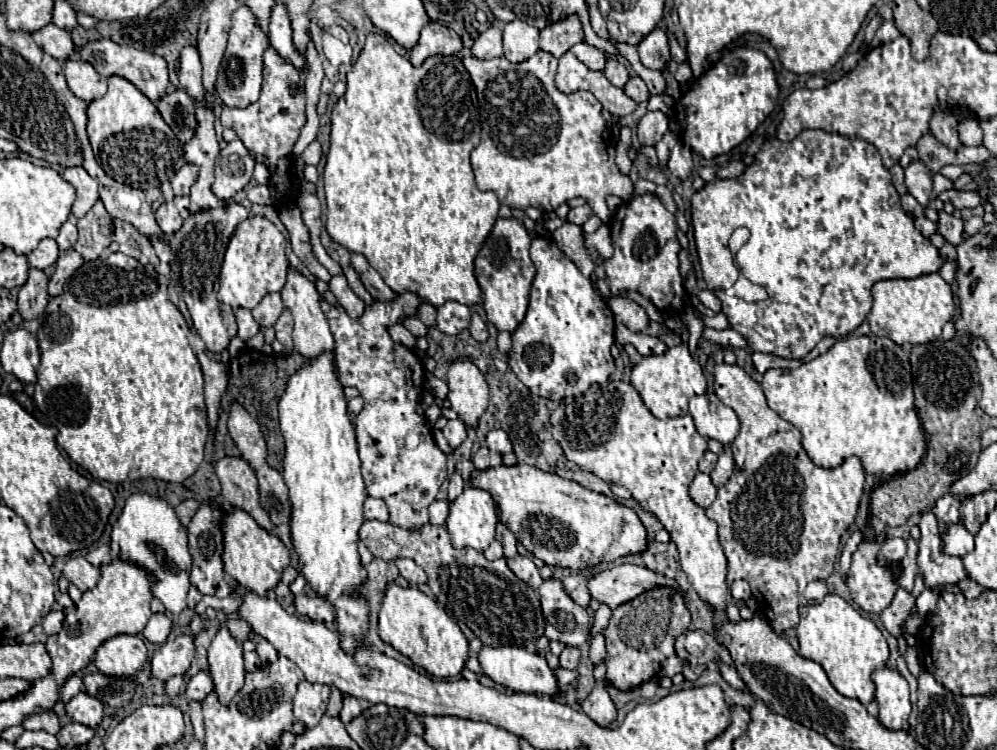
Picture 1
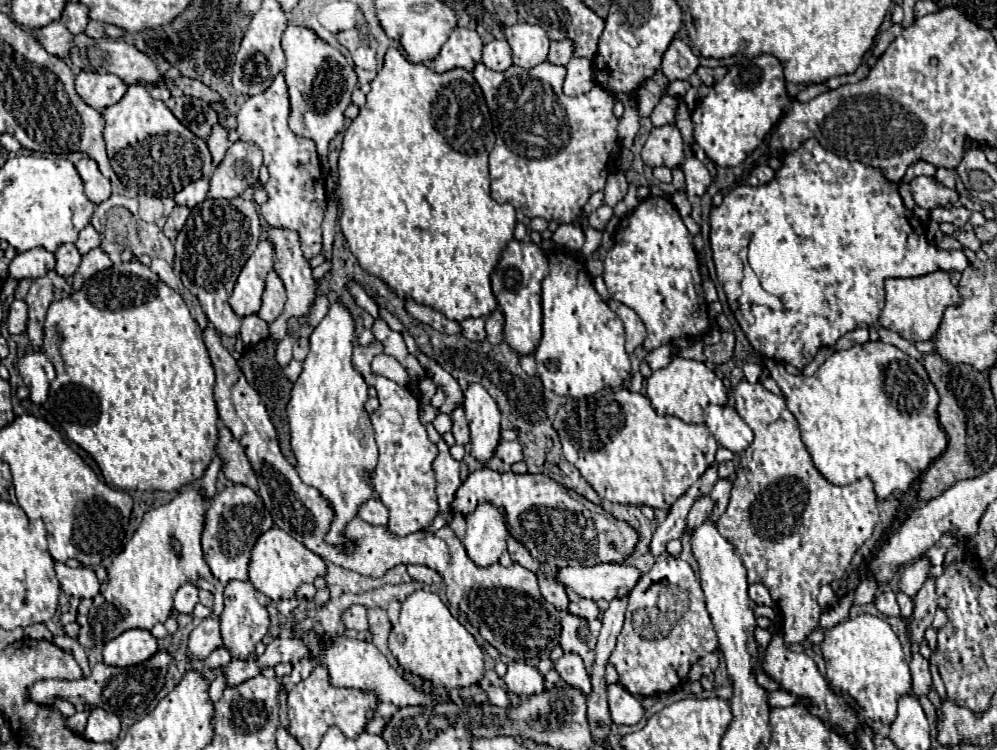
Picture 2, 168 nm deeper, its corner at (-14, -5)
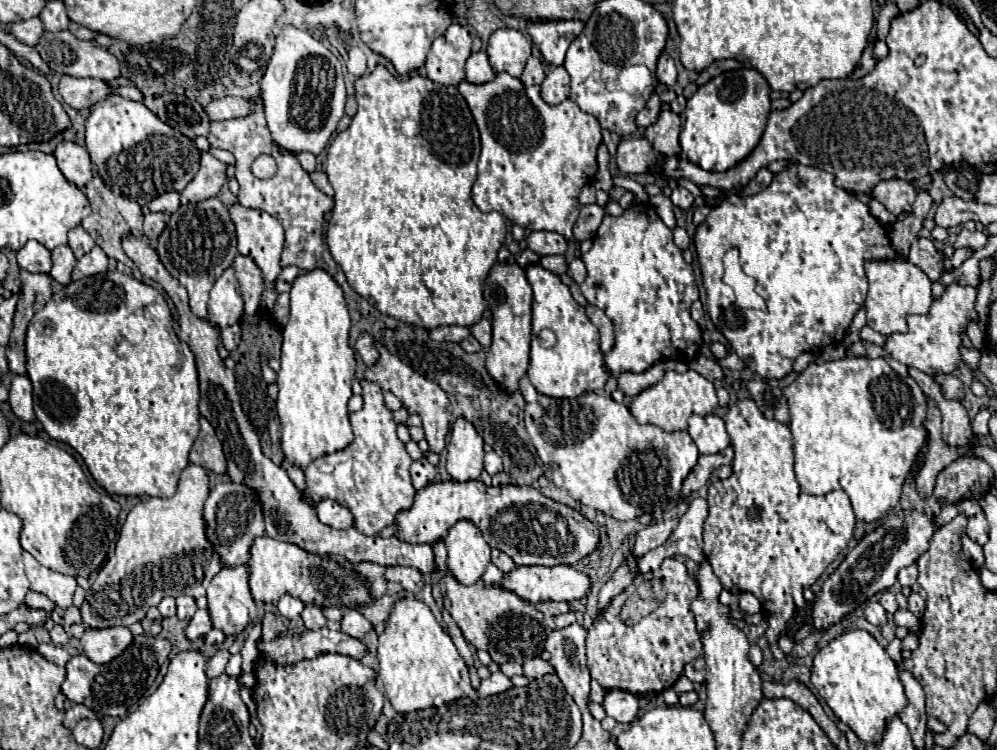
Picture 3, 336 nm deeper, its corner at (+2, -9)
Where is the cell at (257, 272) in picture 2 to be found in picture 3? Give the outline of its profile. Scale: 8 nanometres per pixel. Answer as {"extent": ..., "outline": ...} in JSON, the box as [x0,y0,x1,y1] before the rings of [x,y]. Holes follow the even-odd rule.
{"extent":[208,266,244,328],"outline":[[[230,266],[210,290],[208,320],[218,328],[226,328],[240,322],[242,314],[244,314],[244,302],[240,294],[240,284]]]}

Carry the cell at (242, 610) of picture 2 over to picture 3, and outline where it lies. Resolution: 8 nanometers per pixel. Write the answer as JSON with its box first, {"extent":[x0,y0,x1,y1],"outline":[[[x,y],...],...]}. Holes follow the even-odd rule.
{"extent":[208,568,256,636],"outline":[[[222,568],[208,586],[208,612],[212,626],[236,636],[256,618],[256,604],[248,588],[248,568]]]}

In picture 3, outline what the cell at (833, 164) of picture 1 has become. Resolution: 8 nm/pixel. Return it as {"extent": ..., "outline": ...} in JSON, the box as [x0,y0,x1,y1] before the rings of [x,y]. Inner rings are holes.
{"extent":[693,162,900,378],"outline":[[[790,162],[780,174],[774,176],[768,188],[754,196],[728,194],[698,226],[693,243],[702,271],[707,293],[706,305],[712,322],[716,322],[716,318],[722,318],[724,310],[736,300],[732,288],[722,281],[723,257],[730,248],[740,250],[740,264],[744,274],[756,280],[756,292],[766,300],[768,312],[744,310],[736,306],[736,314],[720,322],[720,332],[728,342],[732,342],[734,352],[744,360],[744,364],[762,378],[784,378],[788,372],[792,372],[792,364],[802,352],[820,350],[832,342],[842,342],[854,314],[864,306],[868,293],[864,264],[868,260],[900,258],[888,238],[888,230],[870,214],[868,204],[836,186],[832,174],[796,162]]]}

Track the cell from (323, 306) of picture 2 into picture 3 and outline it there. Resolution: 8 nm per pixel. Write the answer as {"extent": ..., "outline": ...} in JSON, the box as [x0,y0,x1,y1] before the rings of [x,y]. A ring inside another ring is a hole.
{"extent":[310,172,334,196],"outline":[[[312,172],[310,178],[312,178],[314,186],[316,186],[318,190],[322,190],[326,196],[332,196],[332,194],[334,194],[334,192],[332,192],[332,186],[330,186],[330,182],[328,182],[328,178],[326,178],[324,172]]]}

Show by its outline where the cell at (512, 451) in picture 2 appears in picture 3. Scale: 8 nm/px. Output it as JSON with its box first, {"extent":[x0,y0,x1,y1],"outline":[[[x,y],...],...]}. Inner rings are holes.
{"extent":[484,452,502,476],"outline":[[[488,452],[488,454],[486,454],[486,458],[484,458],[484,470],[486,470],[490,476],[494,476],[496,472],[502,470],[502,460],[500,460],[500,456],[498,456],[496,452]]]}

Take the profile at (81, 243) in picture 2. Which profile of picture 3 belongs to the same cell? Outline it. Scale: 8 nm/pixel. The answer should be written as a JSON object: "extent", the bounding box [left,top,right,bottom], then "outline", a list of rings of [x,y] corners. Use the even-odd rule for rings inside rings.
{"extent":[68,226,94,258],"outline":[[[76,226],[76,228],[72,228],[70,234],[68,234],[68,246],[72,248],[74,256],[80,258],[80,256],[84,256],[86,252],[92,250],[94,240],[90,238],[90,234],[88,234],[82,226]]]}

